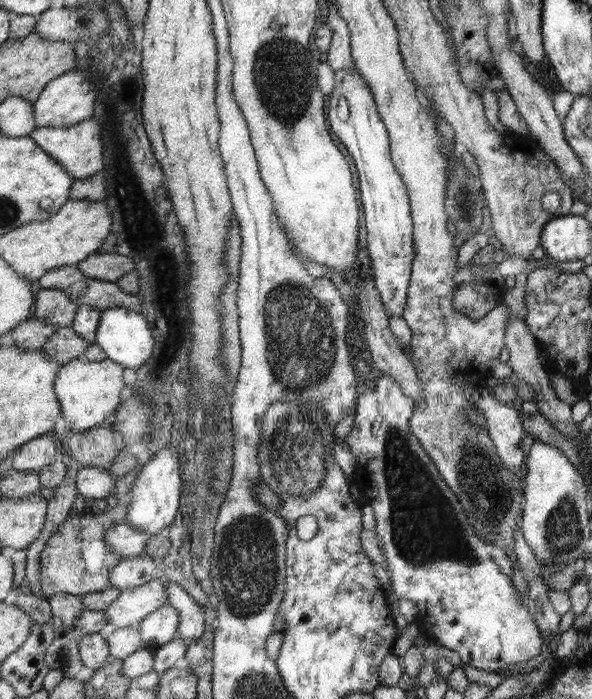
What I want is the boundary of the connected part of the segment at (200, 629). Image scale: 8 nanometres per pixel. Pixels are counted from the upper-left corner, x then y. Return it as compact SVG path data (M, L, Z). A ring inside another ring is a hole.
M174 581L165 582L165 593L168 595L168 605L178 611L178 633L182 640L193 642L200 640L206 632L206 616L204 609L194 598Z

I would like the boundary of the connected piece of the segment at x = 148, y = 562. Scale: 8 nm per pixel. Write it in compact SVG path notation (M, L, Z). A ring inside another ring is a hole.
M134 556L132 558L122 558L120 562L111 570L109 583L120 591L134 588L153 579L156 562L149 556Z

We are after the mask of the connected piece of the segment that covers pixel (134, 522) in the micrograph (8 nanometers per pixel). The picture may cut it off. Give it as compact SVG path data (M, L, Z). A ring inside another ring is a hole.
M168 448L155 452L153 458L142 467L140 474L134 479L126 500L128 516L126 521L134 530L148 534L165 533L178 514L181 500L180 460Z

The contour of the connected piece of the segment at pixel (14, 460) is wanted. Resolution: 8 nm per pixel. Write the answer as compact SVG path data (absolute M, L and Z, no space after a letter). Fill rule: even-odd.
M54 431L37 439L29 440L22 447L15 450L8 456L6 461L10 469L39 471L42 467L52 464L59 459L57 442L53 439Z

